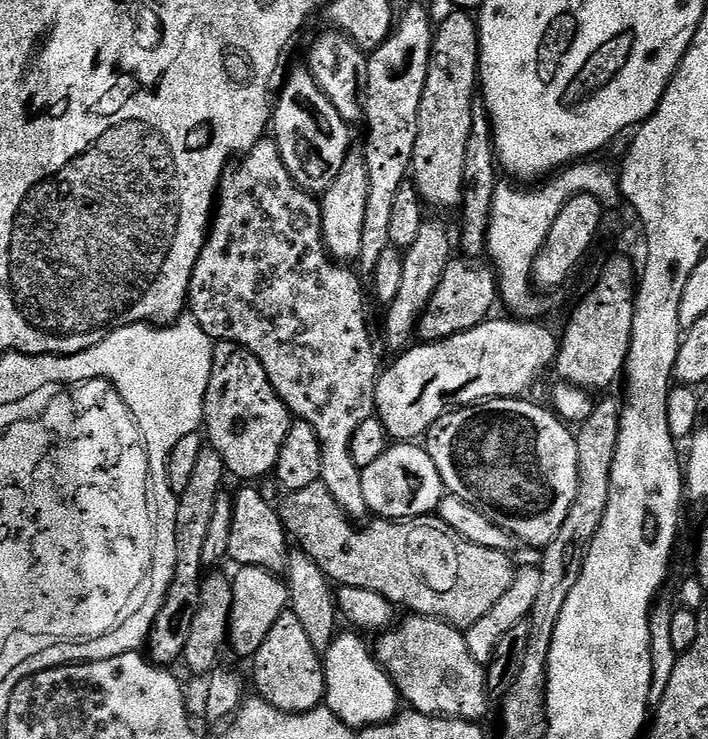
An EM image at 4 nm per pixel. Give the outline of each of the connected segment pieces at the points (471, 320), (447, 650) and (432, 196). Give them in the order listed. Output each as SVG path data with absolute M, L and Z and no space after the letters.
M453 258L446 266L438 288L430 298L416 324L416 336L421 341L445 340L459 332L484 323L493 315L492 307L498 304L498 281L491 267L479 268L479 263L464 258Z
M405 615L405 620L379 633L374 655L392 680L399 699L409 709L449 720L483 721L488 712L488 681L485 669L473 659L464 632L431 616Z
M454 10L450 18L439 21L432 33L432 53L426 74L426 90L422 90L422 106L418 110L418 138L414 142L414 158L410 173L417 197L432 208L455 209L462 194L462 169L466 167L466 142L470 139L472 105L478 100L480 74L480 30L477 21L463 10Z

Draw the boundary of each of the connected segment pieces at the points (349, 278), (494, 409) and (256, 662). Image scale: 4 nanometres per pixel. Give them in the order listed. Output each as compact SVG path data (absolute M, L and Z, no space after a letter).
M275 139L260 140L249 152L243 153L242 159L244 161L237 168L235 166L229 167L220 180L218 199L215 201L214 215L211 217L208 229L208 239L204 241L204 249L200 251L200 257L194 266L194 274L190 278L186 308L191 319L196 321L198 327L213 342L229 340L240 344L247 352L254 354L254 358L258 358L258 362L262 362L278 398L282 398L282 402L296 420L305 420L307 424L314 426L314 434L318 434L318 442L322 450L322 470L320 471L319 483L326 486L326 490L330 492L330 498L344 511L349 520L360 522L363 516L369 515L369 511L366 506L366 498L362 498L362 478L360 477L362 470L358 466L354 466L354 458L350 458L350 442L354 438L354 430L358 430L358 426L362 426L362 422L373 419L376 410L376 381L378 379L376 352L372 349L372 336L368 333L368 320L364 317L366 288L365 285L364 288L360 285L359 278L361 279L361 277L355 271L352 273L348 269L351 267L341 266L330 259L324 247L319 203L292 181L282 162Z
M513 398L511 400L489 400L481 402L471 408L457 408L454 412L447 412L429 430L426 437L426 447L434 466L438 466L438 474L442 478L445 489L451 495L462 498L470 506L474 506L486 518L490 518L502 530L506 530L513 541L529 544L535 550L542 550L562 530L562 522L566 522L566 514L570 514L570 506L574 506L574 494L578 494L578 446L573 429L565 424L551 407L531 404L528 398Z
M285 610L270 626L270 634L251 657L252 680L256 683L255 695L270 706L290 714L309 712L324 704L324 666L321 653L310 646L310 637L298 622L298 614Z

